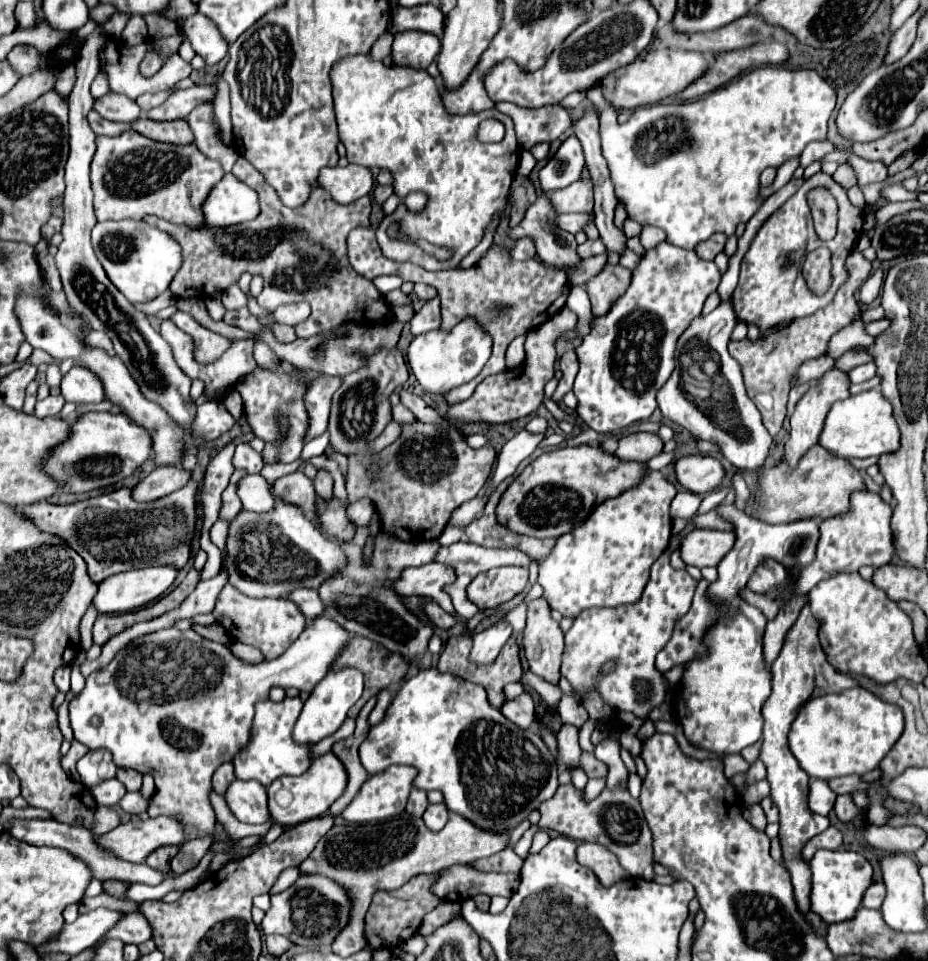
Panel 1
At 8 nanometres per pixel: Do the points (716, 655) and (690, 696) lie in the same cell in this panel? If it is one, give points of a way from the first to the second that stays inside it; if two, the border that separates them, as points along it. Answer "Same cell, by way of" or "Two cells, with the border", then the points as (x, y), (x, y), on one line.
Same cell, by way of (700, 674)

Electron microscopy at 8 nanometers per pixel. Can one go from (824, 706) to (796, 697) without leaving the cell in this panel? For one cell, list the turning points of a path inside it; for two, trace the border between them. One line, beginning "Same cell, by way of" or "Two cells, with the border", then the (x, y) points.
Two cells, with the border (794, 754), (789, 746), (789, 732), (791, 731), (792, 723), (799, 715), (800, 709), (812, 699), (829, 694), (840, 694), (848, 689), (861, 686)

